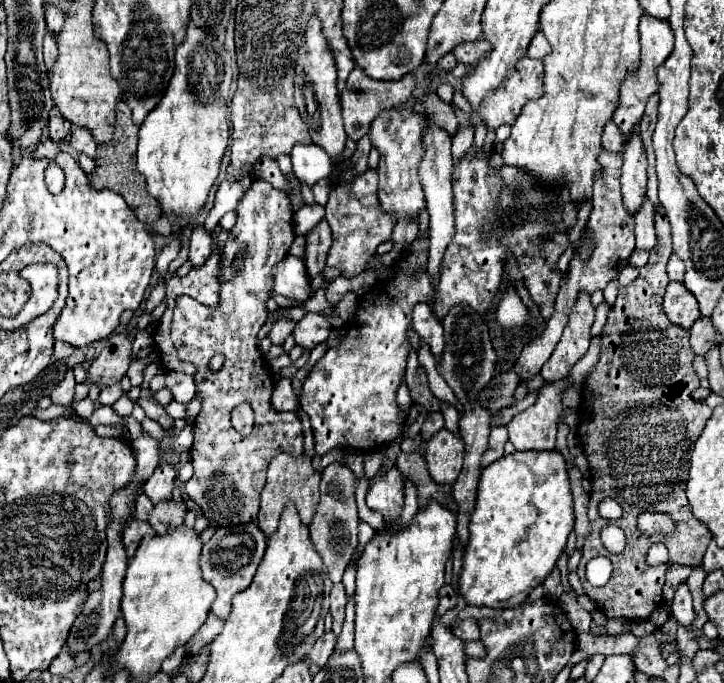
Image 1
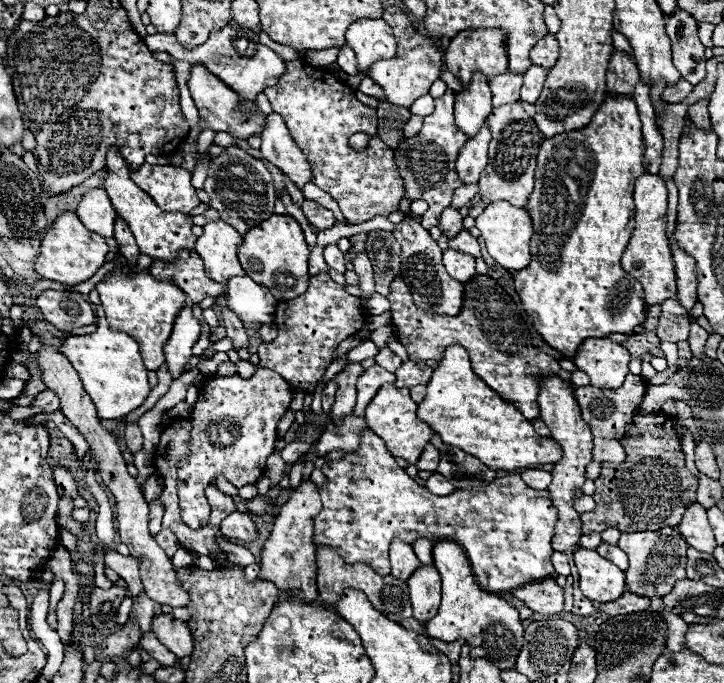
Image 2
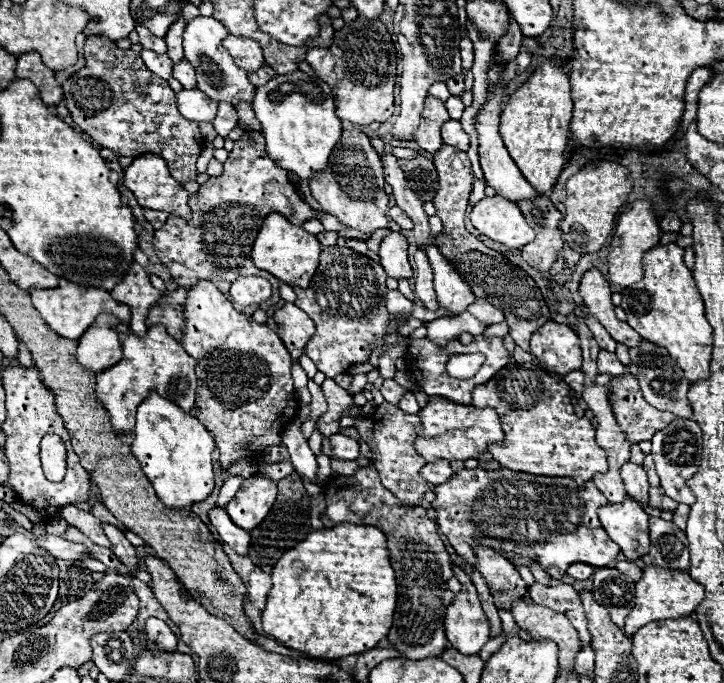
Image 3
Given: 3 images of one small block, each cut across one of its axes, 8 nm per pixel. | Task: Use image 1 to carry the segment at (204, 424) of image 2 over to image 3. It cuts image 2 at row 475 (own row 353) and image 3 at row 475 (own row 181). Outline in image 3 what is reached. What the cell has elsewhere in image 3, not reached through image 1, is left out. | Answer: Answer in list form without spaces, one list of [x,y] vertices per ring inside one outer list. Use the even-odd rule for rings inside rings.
[[[254,474],[242,482],[242,488],[226,504],[226,512],[242,530],[254,530],[276,502],[276,482]]]

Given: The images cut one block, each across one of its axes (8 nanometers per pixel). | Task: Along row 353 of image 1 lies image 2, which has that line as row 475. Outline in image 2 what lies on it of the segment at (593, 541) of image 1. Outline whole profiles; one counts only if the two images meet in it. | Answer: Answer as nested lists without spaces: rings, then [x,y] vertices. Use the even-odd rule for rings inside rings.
[[[664,412],[646,416],[636,414],[634,424],[640,434],[636,438],[622,440],[622,446],[628,454],[628,464],[602,464],[602,474],[594,480],[596,508],[582,514],[584,534],[604,532],[612,526],[620,532],[644,532],[660,530],[662,526],[678,526],[688,502],[696,500],[698,480],[684,466],[680,438],[674,432],[674,416]]]

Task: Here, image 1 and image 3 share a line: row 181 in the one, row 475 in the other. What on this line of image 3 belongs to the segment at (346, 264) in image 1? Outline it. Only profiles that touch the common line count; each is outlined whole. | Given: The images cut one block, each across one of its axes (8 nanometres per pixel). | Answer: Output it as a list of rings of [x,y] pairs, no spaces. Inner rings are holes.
[[[362,468],[354,476],[332,476],[324,486],[324,496],[328,508],[322,514],[322,522],[328,528],[342,522],[370,524],[378,526],[388,538],[388,548],[394,558],[392,568],[396,572],[400,594],[394,624],[388,634],[392,648],[410,660],[440,656],[442,650],[446,650],[444,614],[454,602],[454,594],[446,588],[446,582],[454,574],[450,568],[450,554],[440,540],[436,522],[426,516],[422,506],[400,506],[396,496],[380,484],[374,468]]]

